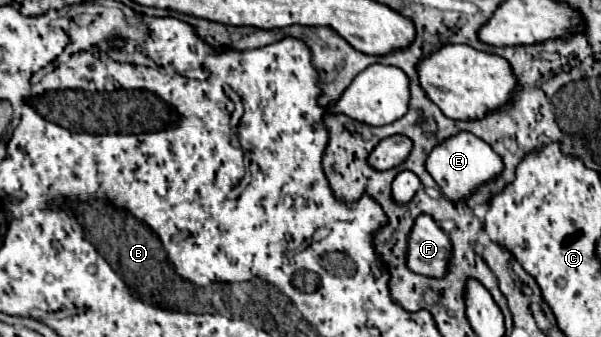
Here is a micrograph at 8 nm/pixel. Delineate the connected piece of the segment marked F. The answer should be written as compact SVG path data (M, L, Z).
M426 214L418 216L410 234L408 234L408 252L406 266L424 276L440 278L446 274L450 260L450 238L442 228Z

